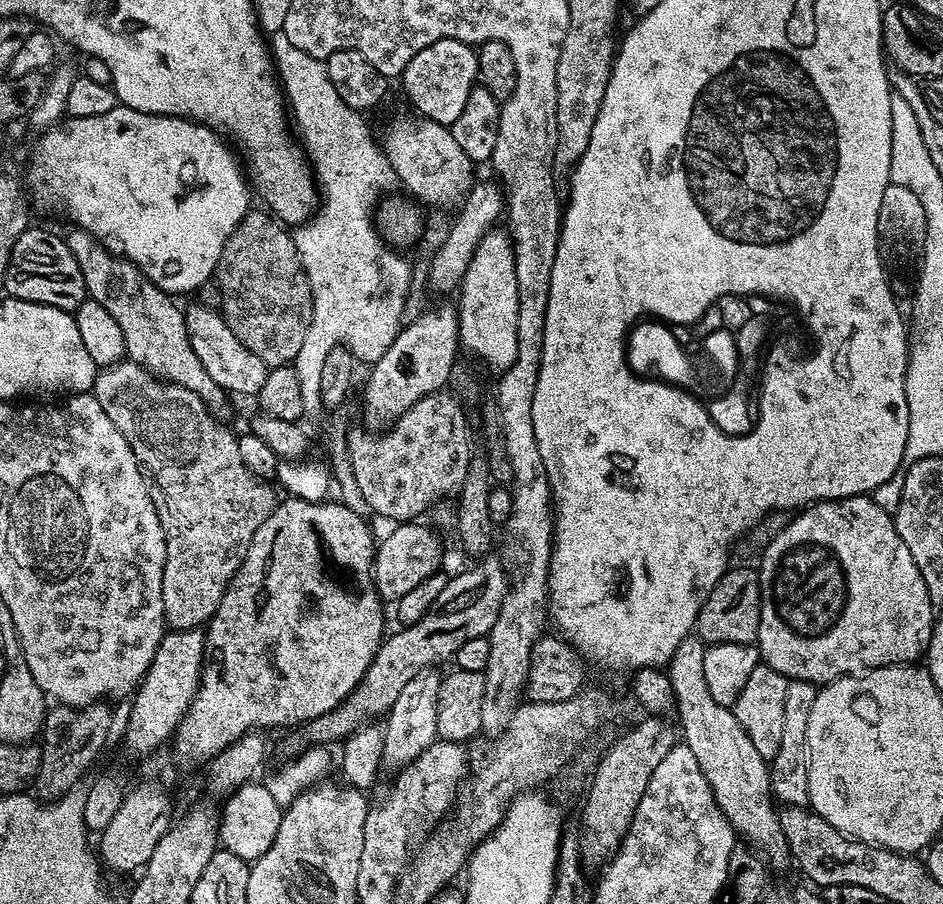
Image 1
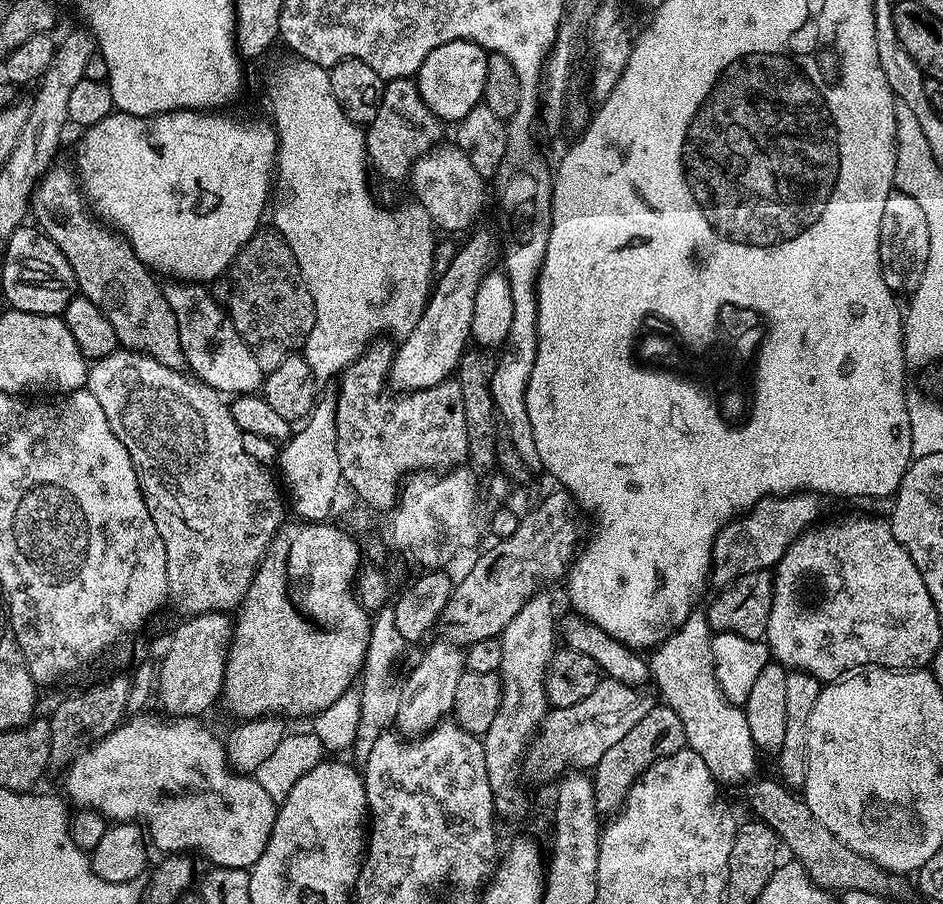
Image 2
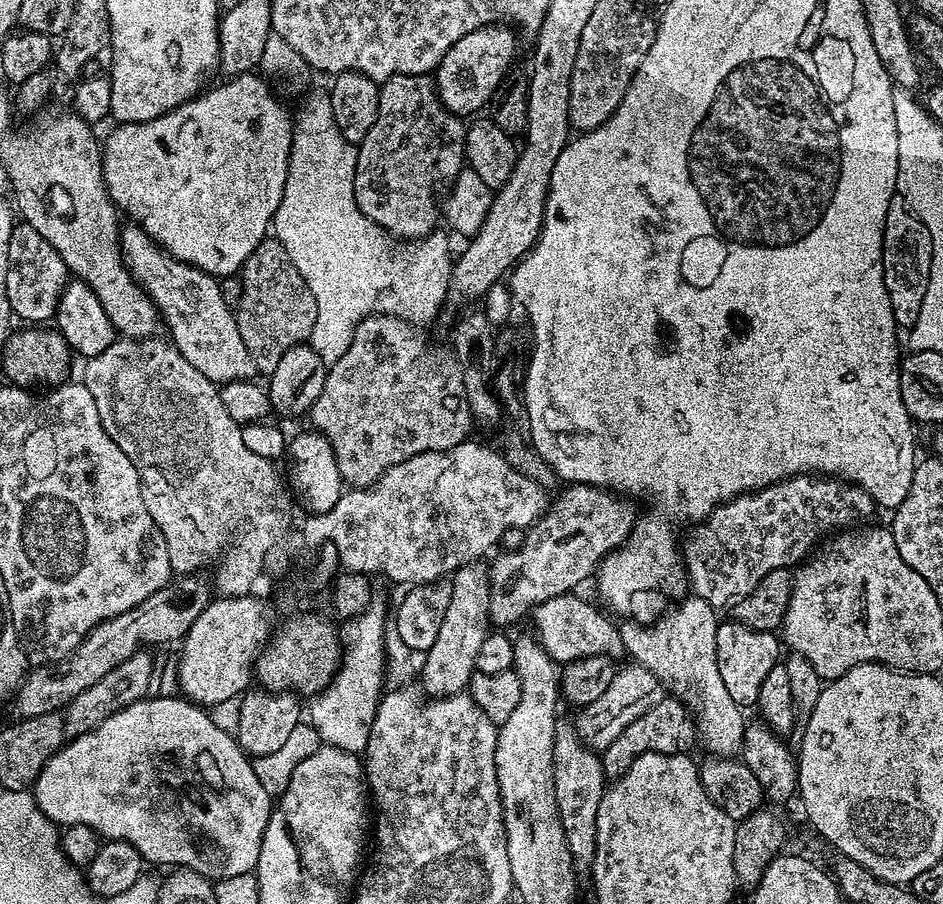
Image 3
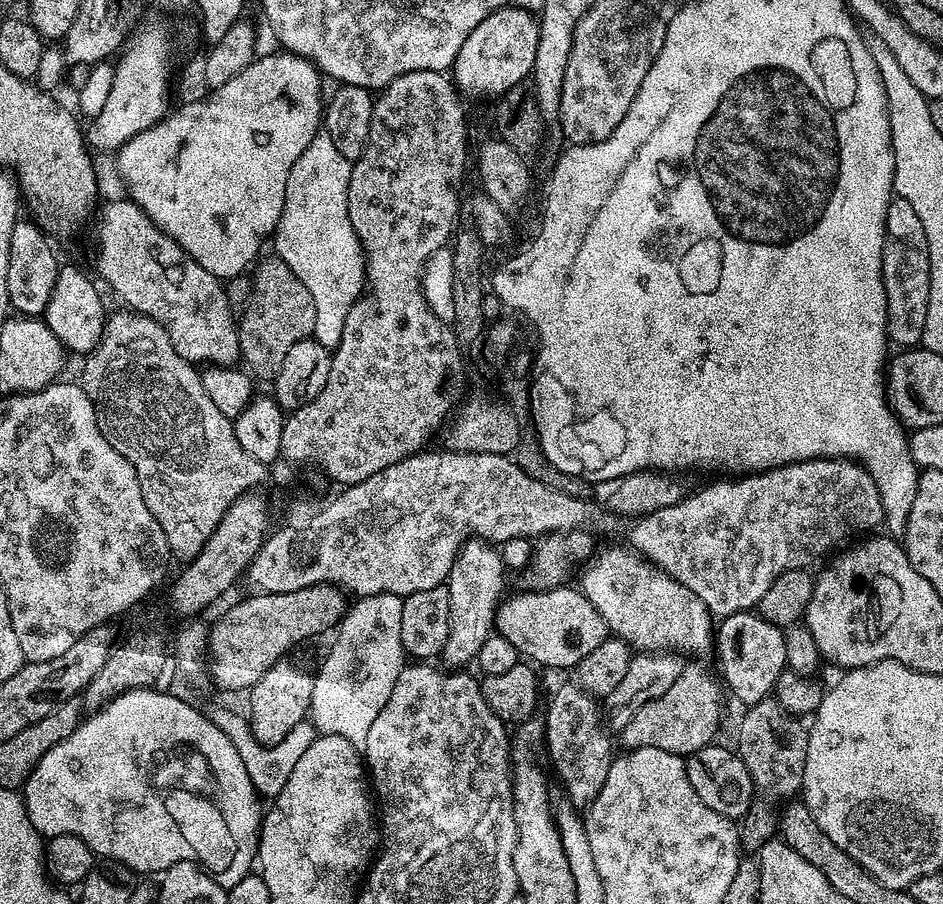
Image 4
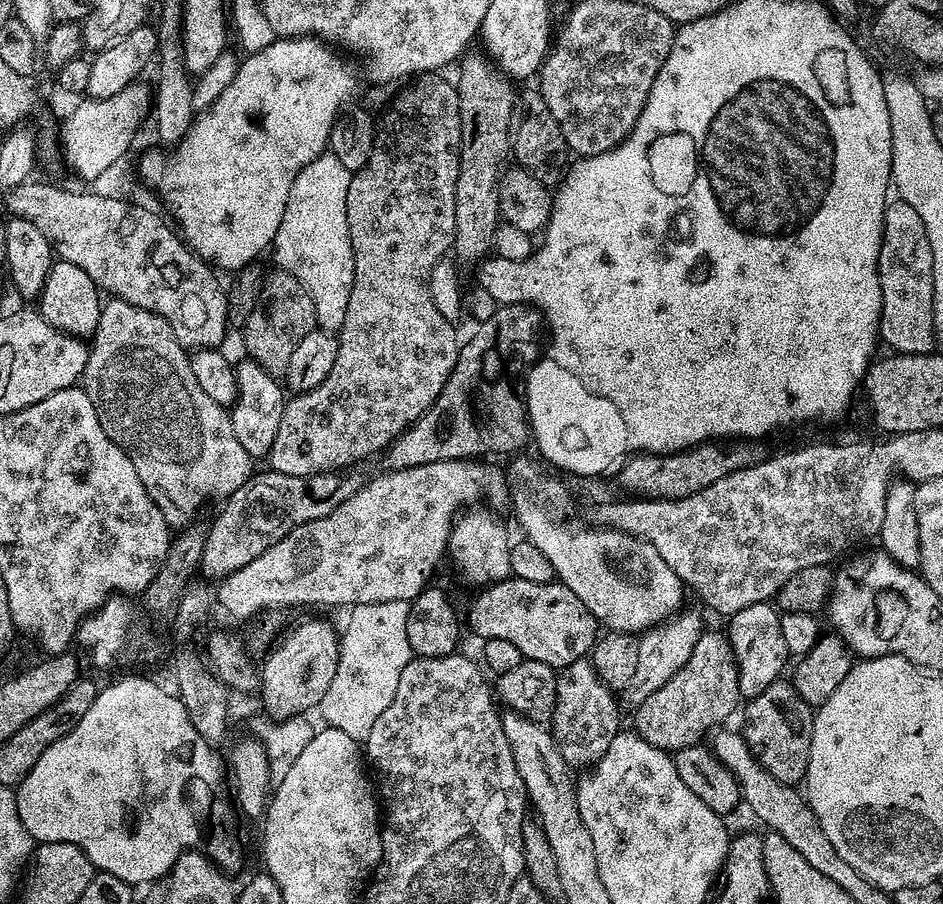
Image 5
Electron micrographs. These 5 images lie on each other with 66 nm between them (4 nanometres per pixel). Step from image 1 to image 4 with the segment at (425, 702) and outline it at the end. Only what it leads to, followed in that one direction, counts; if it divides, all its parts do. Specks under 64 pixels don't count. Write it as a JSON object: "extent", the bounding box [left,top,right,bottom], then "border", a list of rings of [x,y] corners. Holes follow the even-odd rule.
{"extent":[442,538,505,665],"border":[[[473,538],[461,546],[460,553],[456,556],[446,581],[450,594],[450,634],[446,638],[442,653],[445,665],[471,665],[478,650],[482,650],[482,642],[486,642],[486,638],[493,635],[496,610],[505,595],[504,560],[496,552],[499,551],[488,541]]]}

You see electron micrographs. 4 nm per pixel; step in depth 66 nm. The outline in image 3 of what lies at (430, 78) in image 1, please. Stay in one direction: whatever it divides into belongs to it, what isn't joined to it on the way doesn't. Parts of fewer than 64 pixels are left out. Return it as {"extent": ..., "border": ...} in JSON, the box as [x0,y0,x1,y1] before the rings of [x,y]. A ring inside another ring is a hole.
{"extent":[434,26,517,118],"border":[[[489,26],[479,28],[454,42],[434,70],[436,93],[441,102],[455,116],[468,118],[471,112],[479,108],[487,109],[490,101],[500,91],[505,76],[513,67],[512,59],[516,56],[517,33],[508,26]]]}

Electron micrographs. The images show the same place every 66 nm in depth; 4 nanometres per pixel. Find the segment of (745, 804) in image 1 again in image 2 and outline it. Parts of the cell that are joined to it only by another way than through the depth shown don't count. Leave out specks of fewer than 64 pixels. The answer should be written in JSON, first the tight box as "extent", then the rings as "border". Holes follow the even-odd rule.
{"extent":[650,610,758,786],"border":[[[700,610],[693,611],[692,615],[690,615],[686,618],[686,622],[683,624],[683,626],[681,626],[680,628],[677,628],[676,631],[670,633],[669,636],[667,636],[666,639],[663,640],[663,642],[656,645],[655,648],[651,649],[651,652],[650,652],[650,680],[651,680],[651,683],[653,685],[656,683],[657,689],[655,688],[655,691],[658,693],[658,696],[659,696],[658,691],[660,691],[660,696],[662,699],[664,699],[661,701],[663,701],[663,703],[666,705],[666,707],[668,707],[670,710],[674,710],[674,714],[678,714],[678,718],[682,718],[682,730],[686,730],[686,738],[688,739],[687,747],[694,749],[694,751],[698,754],[698,758],[702,758],[702,762],[706,762],[706,766],[710,766],[710,774],[712,775],[712,777],[714,779],[716,779],[721,785],[724,785],[724,786],[727,786],[727,784],[740,784],[740,783],[741,783],[740,785],[743,785],[745,782],[751,781],[753,779],[753,777],[755,777],[757,775],[756,756],[758,757],[758,749],[757,749],[756,743],[754,742],[754,738],[750,738],[750,726],[746,722],[746,714],[744,713],[743,707],[741,707],[741,705],[739,705],[739,704],[731,704],[728,701],[728,699],[726,699],[724,697],[724,695],[722,694],[722,690],[720,689],[720,687],[718,686],[718,682],[716,681],[716,675],[714,674],[714,668],[713,668],[714,660],[712,658],[712,637],[713,637],[713,635],[714,635],[714,633],[712,631],[712,627],[710,625],[708,625],[707,615],[705,615],[705,613],[703,611],[700,611]]]}

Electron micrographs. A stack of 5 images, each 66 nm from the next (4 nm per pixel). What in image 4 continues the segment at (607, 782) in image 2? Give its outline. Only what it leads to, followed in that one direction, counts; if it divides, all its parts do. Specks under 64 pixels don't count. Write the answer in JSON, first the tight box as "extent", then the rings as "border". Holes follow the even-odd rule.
{"extent":[618,662,725,757],"border":[[[688,662],[666,694],[662,698],[654,698],[654,702],[646,702],[630,722],[618,734],[621,749],[653,748],[666,750],[690,757],[717,739],[716,731],[720,728],[720,703],[725,693],[722,684],[703,668],[703,663]]]}

